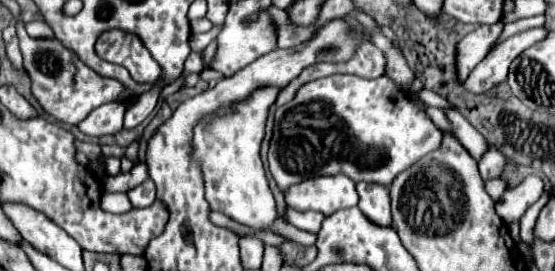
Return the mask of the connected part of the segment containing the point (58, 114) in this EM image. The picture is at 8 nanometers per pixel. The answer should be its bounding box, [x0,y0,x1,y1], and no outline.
[18,24,134,124]

